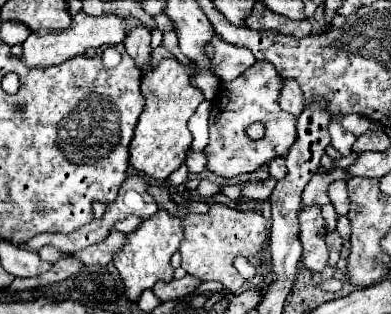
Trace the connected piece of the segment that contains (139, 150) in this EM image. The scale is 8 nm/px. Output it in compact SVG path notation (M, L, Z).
M163 59L151 73L143 77L141 91L147 103L129 143L129 165L149 179L161 183L167 181L167 177L179 169L191 147L193 137L187 129L187 121L203 101L203 93L191 85L191 73L193 69L181 65L177 59Z

